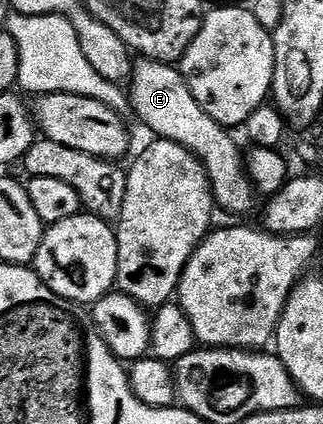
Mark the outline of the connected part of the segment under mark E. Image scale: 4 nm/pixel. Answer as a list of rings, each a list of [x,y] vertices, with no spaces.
[[[139,59],[134,62],[129,78],[129,100],[134,116],[139,116],[156,134],[156,138],[183,145],[203,163],[211,181],[214,204],[231,213],[247,213],[255,205],[256,190],[247,172],[245,153],[230,137],[228,130],[219,125],[193,99],[187,81],[174,64]]]

